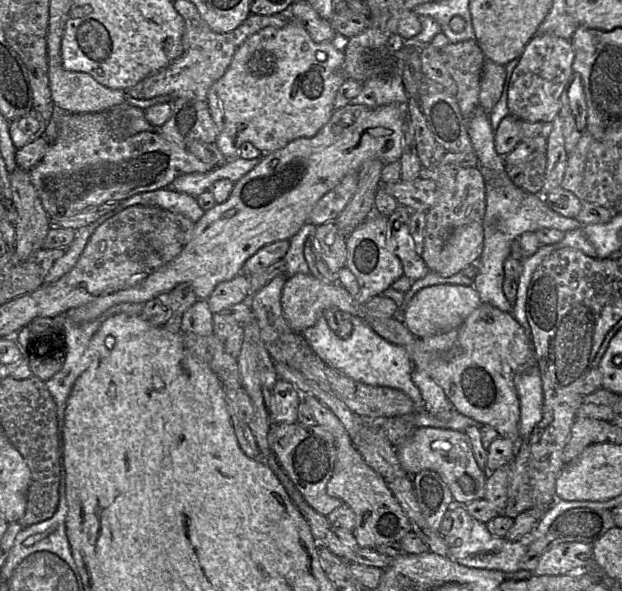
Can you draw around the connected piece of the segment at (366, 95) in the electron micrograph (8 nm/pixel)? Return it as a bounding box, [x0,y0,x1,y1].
[349,75,408,111]

